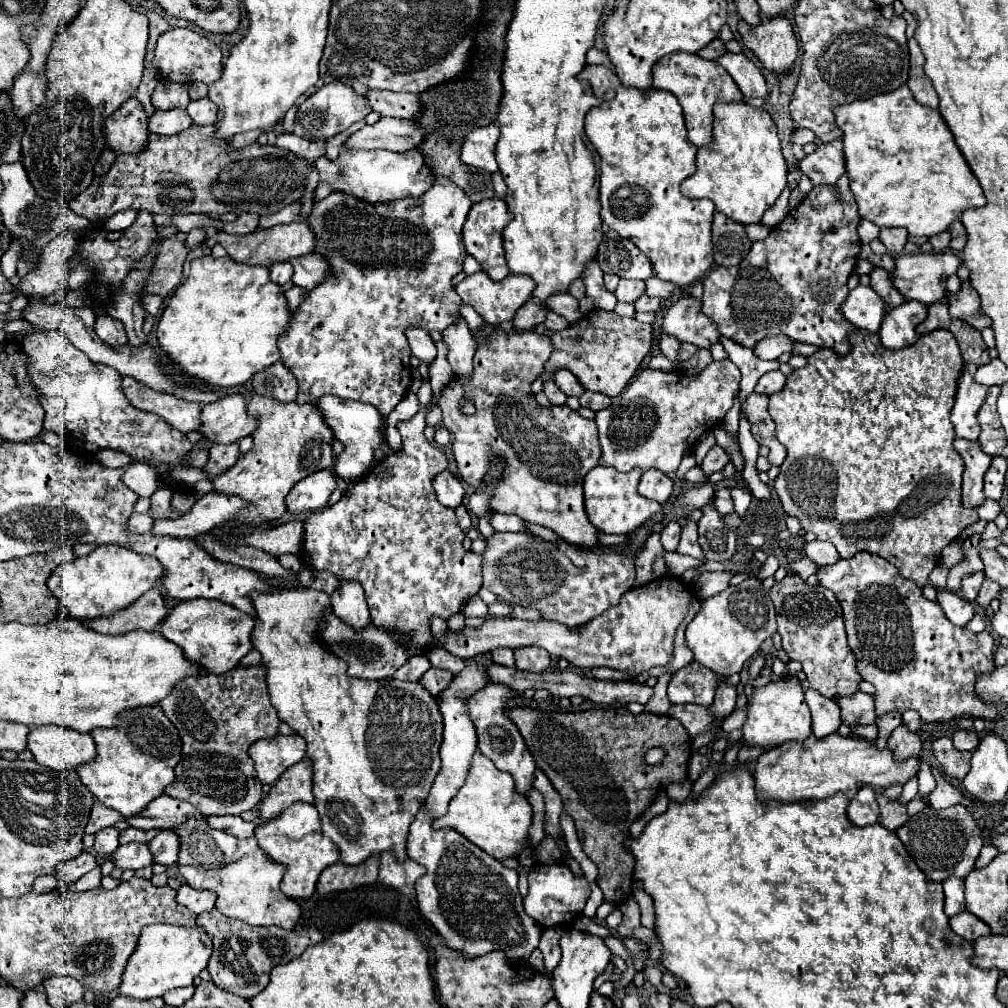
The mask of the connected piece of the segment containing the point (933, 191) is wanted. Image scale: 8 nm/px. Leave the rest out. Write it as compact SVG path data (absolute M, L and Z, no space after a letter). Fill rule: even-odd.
M904 85L904 87L898 87L896 91L892 93L884 93L884 95L876 95L876 97L870 97L870 99L858 99L858 101L852 101L850 105L838 105L834 109L834 115L836 115L836 123L838 127L842 129L842 141L844 141L844 157L846 157L846 175L850 179L850 189L854 193L854 199L858 203L858 213L862 219L868 219L872 223L876 223L878 227L904 227L908 229L910 235L936 235L940 231L946 231L950 227L952 221L956 221L962 211L970 209L970 207L984 207L986 205L986 197L984 197L984 191L978 183L978 179L974 177L974 173L970 171L964 155L960 153L958 145L954 143L954 137L950 133L950 129L946 127L942 115L936 111L936 109L930 109L930 107L924 107L920 103L916 103L916 99L912 97L912 91Z

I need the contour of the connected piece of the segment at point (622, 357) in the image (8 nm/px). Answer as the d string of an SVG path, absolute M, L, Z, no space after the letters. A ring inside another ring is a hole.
M592 311L578 323L564 331L552 333L552 355L544 365L544 373L552 375L558 369L572 371L580 385L588 391L598 391L608 397L616 397L634 377L644 355L652 347L652 325L636 319L624 319L614 311Z

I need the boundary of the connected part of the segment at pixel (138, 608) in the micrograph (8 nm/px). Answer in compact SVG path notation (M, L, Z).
M150 589L148 595L142 595L136 603L132 603L132 607L118 611L114 615L92 619L92 623L86 621L86 625L94 631L112 635L128 633L134 629L154 631L156 625L162 623L166 615L168 615L168 605L164 595L160 593L160 589Z

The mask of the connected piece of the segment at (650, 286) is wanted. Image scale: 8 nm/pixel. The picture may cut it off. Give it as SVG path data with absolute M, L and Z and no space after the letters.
M650 277L648 281L645 281L645 284L646 295L648 295L648 297L658 297L658 299L666 299L666 297L672 293L672 289L674 289L672 283L660 281L658 277Z

